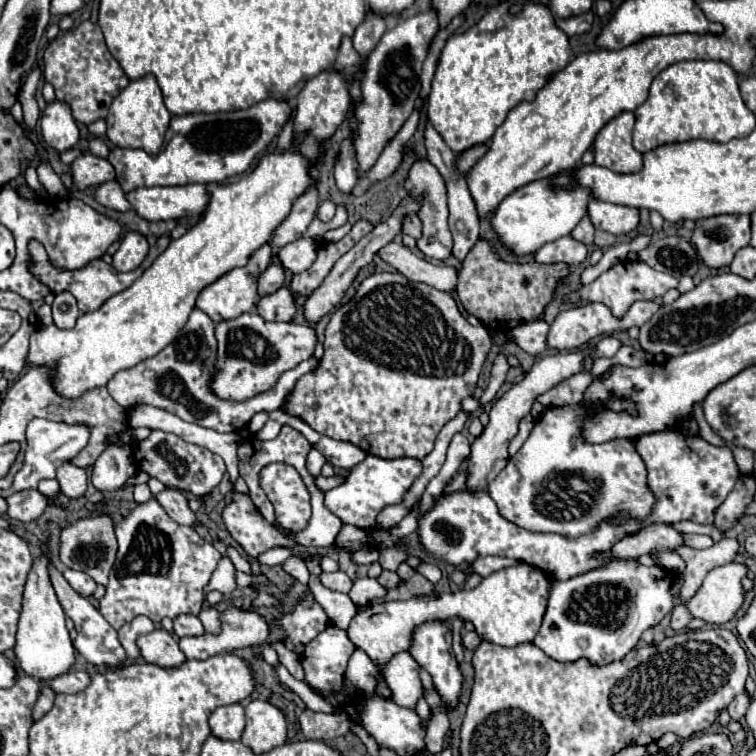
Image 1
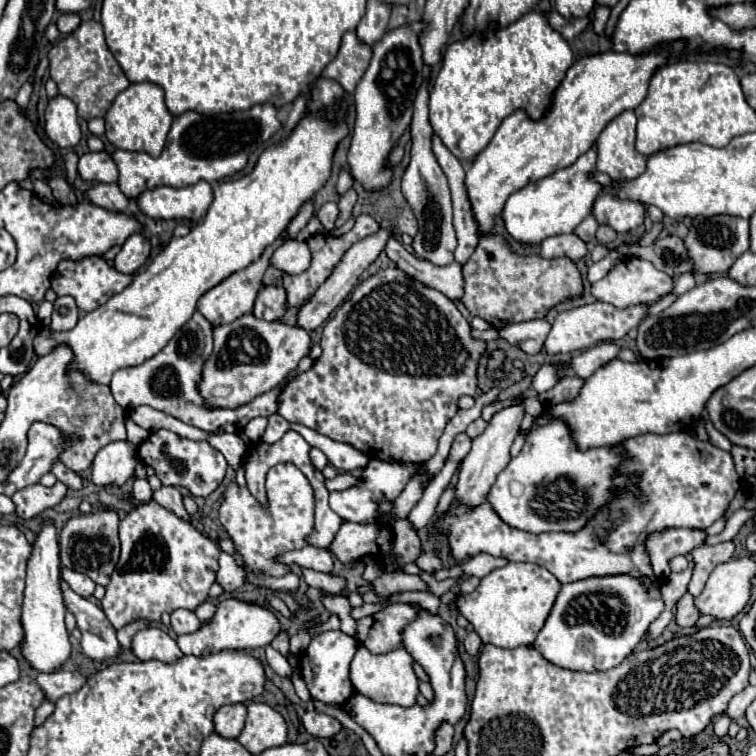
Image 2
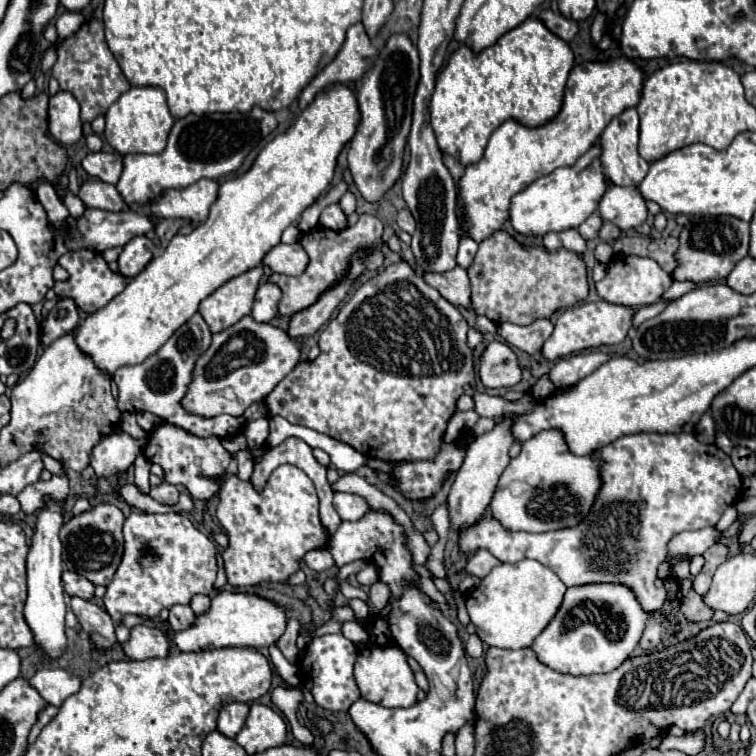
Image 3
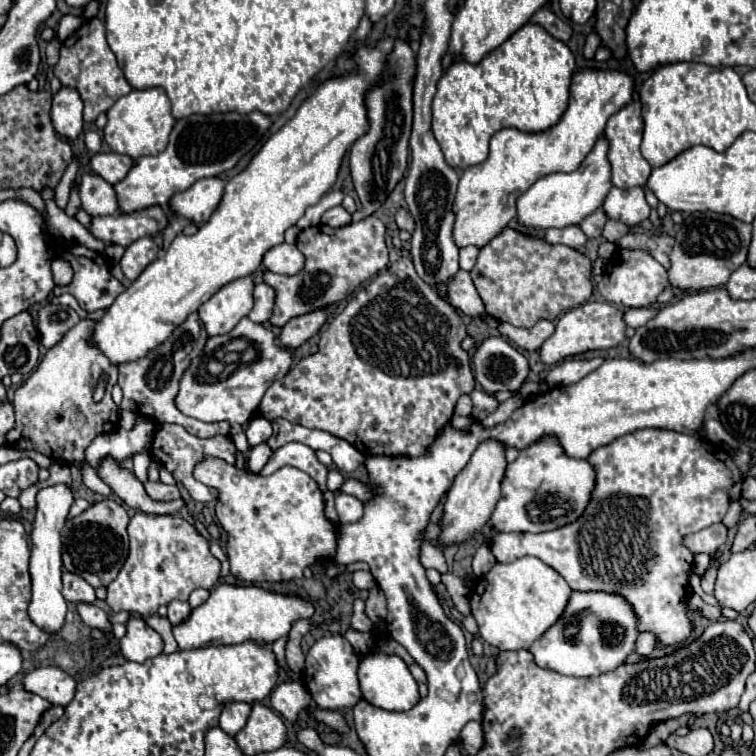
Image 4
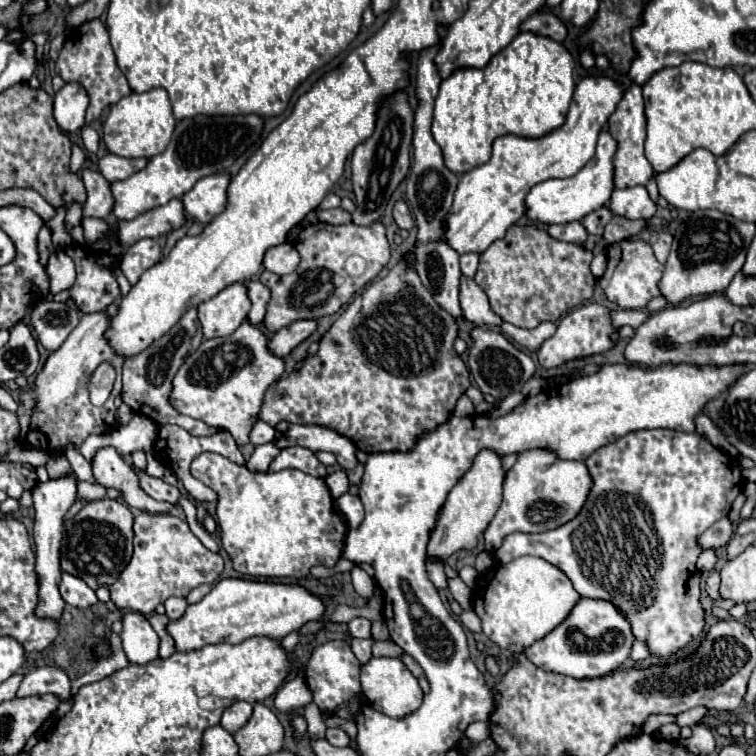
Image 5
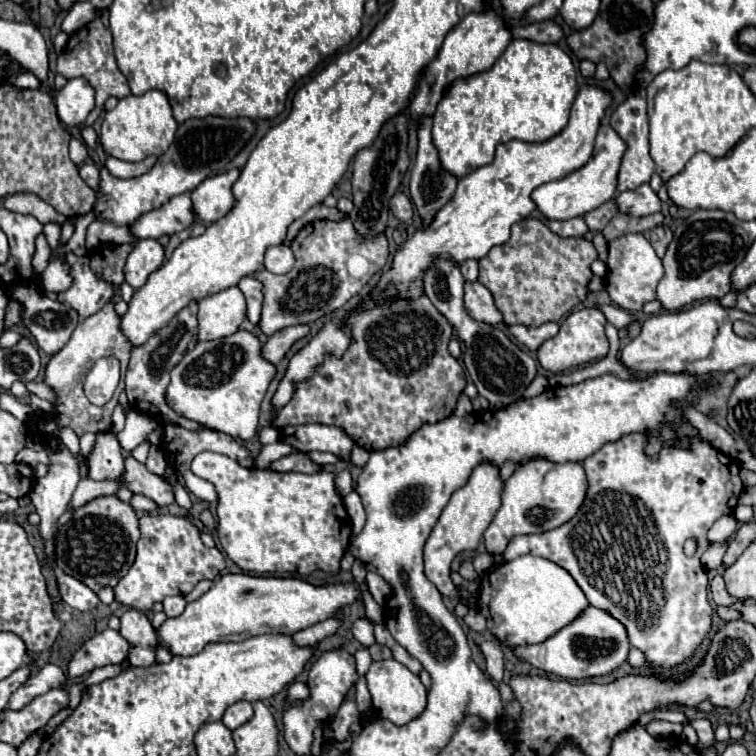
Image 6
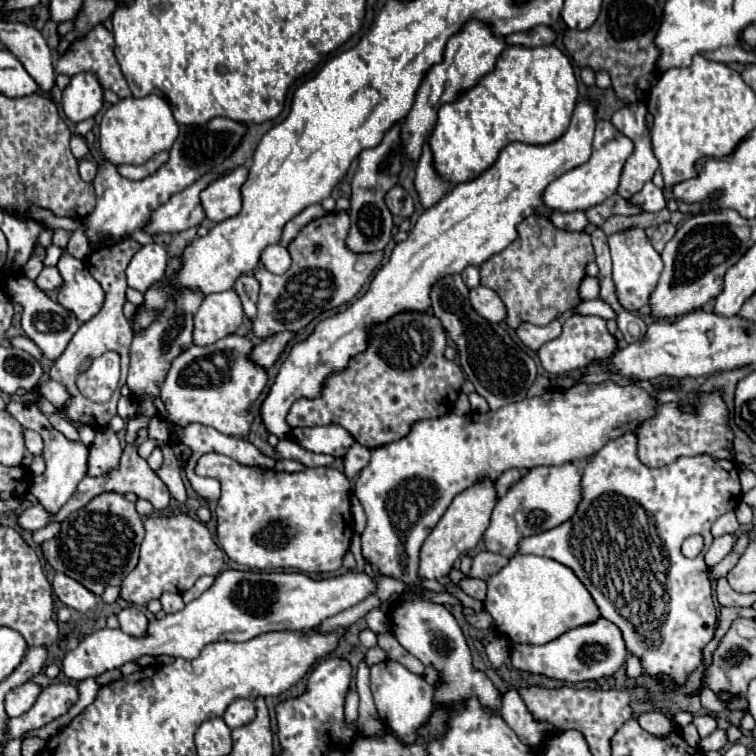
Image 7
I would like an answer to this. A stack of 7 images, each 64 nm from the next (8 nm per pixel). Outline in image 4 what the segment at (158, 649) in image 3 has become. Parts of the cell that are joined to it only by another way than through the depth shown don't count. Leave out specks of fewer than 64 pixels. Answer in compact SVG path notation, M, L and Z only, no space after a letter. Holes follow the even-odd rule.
M130 616L126 622L126 634L120 638L120 650L126 660L146 662L162 654L162 638L142 618Z

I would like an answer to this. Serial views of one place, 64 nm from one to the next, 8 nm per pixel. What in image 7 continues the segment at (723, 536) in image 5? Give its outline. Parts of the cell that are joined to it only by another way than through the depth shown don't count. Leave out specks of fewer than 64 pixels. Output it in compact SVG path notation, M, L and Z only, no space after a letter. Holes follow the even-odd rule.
M726 512L724 516L720 516L720 518L714 522L714 526L712 526L712 536L718 538L718 536L722 536L722 534L734 534L738 528L740 528L740 524L738 524L734 512Z

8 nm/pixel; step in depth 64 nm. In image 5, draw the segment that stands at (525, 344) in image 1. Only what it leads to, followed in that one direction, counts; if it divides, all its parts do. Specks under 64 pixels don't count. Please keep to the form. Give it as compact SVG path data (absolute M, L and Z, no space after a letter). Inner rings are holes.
M504 322L502 324L502 332L512 336L520 346L524 346L524 348L534 352L534 350L538 350L542 346L544 340L548 340L556 332L556 324L554 322L542 322L534 330L526 330L526 328L518 328L514 324Z

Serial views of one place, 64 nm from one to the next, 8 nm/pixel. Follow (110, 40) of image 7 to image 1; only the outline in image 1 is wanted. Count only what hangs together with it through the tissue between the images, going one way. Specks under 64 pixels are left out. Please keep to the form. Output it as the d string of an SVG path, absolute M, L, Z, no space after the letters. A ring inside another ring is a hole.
M90 20L78 24L76 28L60 34L50 42L44 52L44 78L54 86L56 98L70 104L74 118L82 124L106 118L112 100L130 82L120 64L108 52L100 26Z

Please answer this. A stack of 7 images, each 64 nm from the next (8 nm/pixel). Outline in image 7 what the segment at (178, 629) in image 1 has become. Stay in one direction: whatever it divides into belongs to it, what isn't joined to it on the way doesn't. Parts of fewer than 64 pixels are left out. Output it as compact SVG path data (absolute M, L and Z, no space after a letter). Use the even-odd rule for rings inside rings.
M164 592L164 594L160 596L160 602L162 602L162 608L164 608L166 614L170 614L170 612L178 612L178 610L184 608L184 602L182 602L182 598L180 598L178 592L176 592L176 594Z

